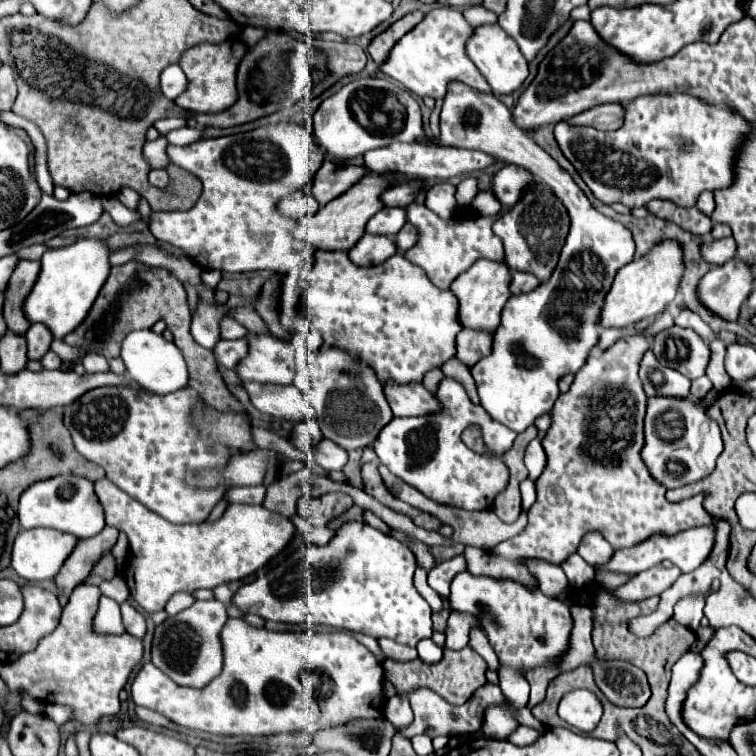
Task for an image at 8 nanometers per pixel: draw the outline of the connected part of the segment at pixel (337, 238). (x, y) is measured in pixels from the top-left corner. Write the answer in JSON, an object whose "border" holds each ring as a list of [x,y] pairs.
{"border":[[[366,174],[358,184],[354,184],[348,192],[338,196],[336,200],[322,206],[316,214],[302,218],[296,228],[294,236],[314,244],[318,250],[350,250],[366,232],[366,222],[384,208],[380,196],[386,188],[396,184],[394,174]]]}

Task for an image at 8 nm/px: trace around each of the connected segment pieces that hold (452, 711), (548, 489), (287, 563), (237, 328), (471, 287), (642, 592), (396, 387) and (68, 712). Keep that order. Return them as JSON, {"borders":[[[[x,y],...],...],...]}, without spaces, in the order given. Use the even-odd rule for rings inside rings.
{"borders":[[[[486,682],[462,706],[452,706],[440,694],[432,692],[430,688],[416,688],[416,690],[408,692],[406,698],[410,700],[410,706],[414,710],[414,722],[410,724],[410,728],[418,728],[418,734],[428,734],[430,738],[436,738],[440,734],[444,734],[444,736],[474,734],[482,726],[482,712],[486,710],[486,704],[498,704],[498,700],[502,700],[502,692],[496,684]]],[[[642,336],[620,338],[614,346],[598,356],[590,356],[576,374],[568,392],[560,394],[552,410],[552,426],[548,428],[542,446],[548,454],[548,464],[542,476],[536,480],[538,498],[528,512],[528,526],[514,540],[500,542],[494,550],[486,552],[480,548],[466,548],[464,556],[468,560],[468,570],[474,574],[494,576],[494,578],[514,578],[526,582],[530,588],[536,580],[530,576],[528,568],[520,564],[520,558],[542,558],[552,564],[562,564],[572,552],[576,552],[582,536],[590,530],[602,530],[612,548],[634,546],[654,532],[674,534],[678,530],[692,528],[694,524],[710,524],[712,516],[704,510],[700,498],[688,498],[680,502],[666,500],[666,486],[652,478],[646,468],[640,450],[644,446],[644,414],[646,414],[646,394],[638,378],[640,356],[650,348],[648,340]]],[[[352,520],[344,522],[328,544],[316,546],[308,542],[300,550],[310,550],[310,562],[298,564],[296,558],[282,560],[252,584],[244,584],[232,602],[242,612],[248,614],[252,610],[264,620],[328,624],[374,638],[392,638],[406,646],[416,646],[420,640],[432,636],[432,610],[414,588],[414,556],[402,542],[366,522]]],[[[226,316],[222,320],[222,338],[236,340],[236,338],[244,338],[246,334],[248,334],[248,330],[238,320],[234,320],[232,316]]],[[[478,260],[476,264],[472,264],[466,272],[462,272],[456,280],[454,286],[450,286],[450,290],[454,294],[458,294],[458,302],[460,302],[460,320],[464,328],[486,328],[486,330],[496,330],[500,324],[500,316],[502,316],[502,308],[506,304],[506,300],[512,296],[510,292],[510,268],[506,264],[506,260],[494,262],[494,260]]],[[[676,566],[650,568],[646,572],[640,572],[638,576],[634,576],[632,580],[628,580],[626,584],[622,584],[621,587],[612,591],[612,596],[616,596],[624,602],[640,602],[650,596],[662,594],[666,588],[670,588],[678,580],[680,574],[682,572]]],[[[386,380],[384,396],[390,400],[394,416],[424,416],[438,408],[438,400],[434,400],[432,392],[428,392],[420,382],[398,384]]],[[[46,704],[46,716],[50,716],[58,726],[62,726],[64,722],[68,722],[74,714],[74,710],[70,706],[60,706],[60,704]]]]}

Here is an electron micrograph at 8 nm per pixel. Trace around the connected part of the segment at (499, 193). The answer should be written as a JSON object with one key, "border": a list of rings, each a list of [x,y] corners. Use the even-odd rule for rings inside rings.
{"border":[[[506,164],[504,168],[500,168],[494,174],[490,190],[500,200],[502,206],[512,206],[518,202],[522,188],[526,188],[526,184],[530,184],[530,180],[534,180],[534,176],[530,172],[526,172],[524,168]]]}

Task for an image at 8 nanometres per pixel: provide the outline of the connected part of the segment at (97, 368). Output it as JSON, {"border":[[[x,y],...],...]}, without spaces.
{"border":[[[86,354],[84,360],[82,360],[86,372],[108,372],[110,366],[108,366],[108,360],[100,354]]]}

